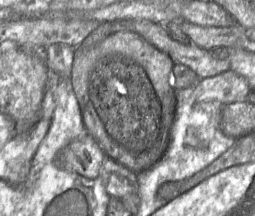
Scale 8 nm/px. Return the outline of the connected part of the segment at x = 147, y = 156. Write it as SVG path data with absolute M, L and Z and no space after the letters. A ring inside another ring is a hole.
M131 30L113 33L93 48L75 48L70 80L85 128L102 147L105 155L135 174L159 162L169 146L177 104L172 81L174 65L169 55Z

